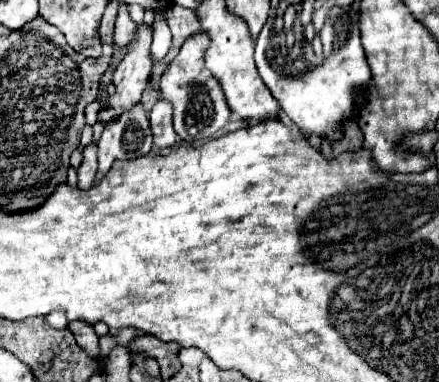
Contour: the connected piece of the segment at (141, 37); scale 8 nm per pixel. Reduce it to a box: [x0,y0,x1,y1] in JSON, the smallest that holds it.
[99,23,153,123]

